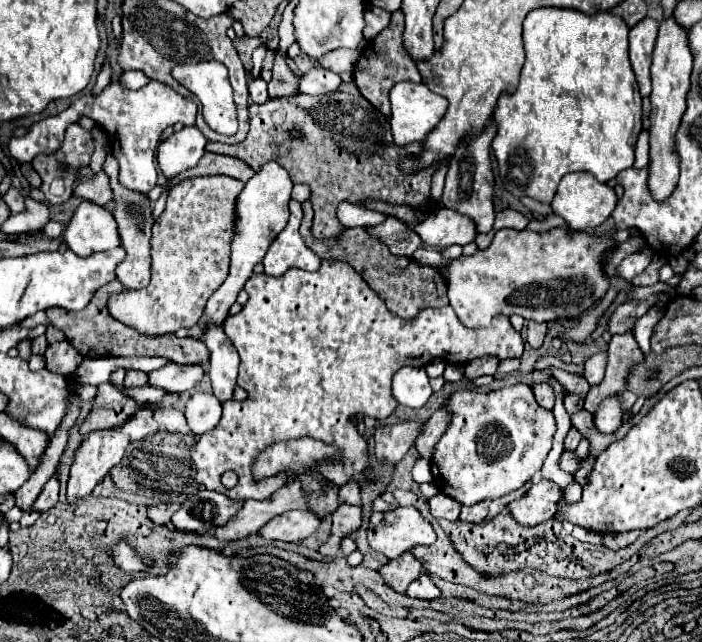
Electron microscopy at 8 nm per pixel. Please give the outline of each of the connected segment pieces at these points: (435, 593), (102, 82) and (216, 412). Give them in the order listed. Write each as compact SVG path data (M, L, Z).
M425 573L425 575L419 575L417 581L413 581L407 589L407 595L409 597L415 597L415 599L441 599L441 591L435 587L435 583L431 581L431 577Z
M105 59L103 69L101 69L99 75L97 75L97 83L95 83L95 87L93 87L93 93L101 93L101 89L105 89L105 87L111 83L111 73L113 73L111 63L109 63L109 59Z
M193 393L185 405L185 419L195 435L211 431L221 417L221 403L211 393Z

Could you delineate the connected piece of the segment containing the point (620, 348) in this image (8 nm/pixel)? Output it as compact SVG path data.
M625 333L625 335L613 335L611 343L609 343L609 361L607 361L607 373L605 379L591 387L587 397L585 397L585 409L589 413L595 413L599 403L609 397L619 393L621 389L625 389L625 377L631 371L631 367L639 361L643 361L643 353L633 337L633 333Z

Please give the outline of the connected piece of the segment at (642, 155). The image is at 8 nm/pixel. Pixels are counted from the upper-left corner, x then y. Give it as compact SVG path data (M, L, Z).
M642 130L635 146L635 162L633 167L642 169L649 163L649 132Z

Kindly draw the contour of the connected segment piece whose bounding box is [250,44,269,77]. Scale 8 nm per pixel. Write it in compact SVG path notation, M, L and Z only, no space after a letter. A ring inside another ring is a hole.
M262 44L257 49L254 50L252 54L253 68L250 71L254 77L258 77L260 70L262 68L263 60L268 52L268 47L266 44Z

